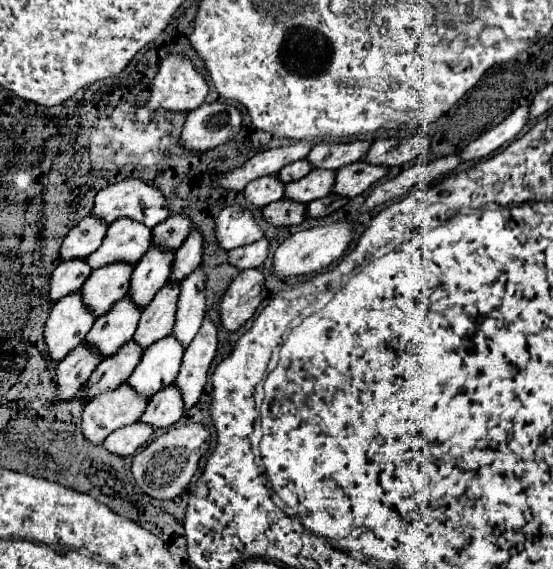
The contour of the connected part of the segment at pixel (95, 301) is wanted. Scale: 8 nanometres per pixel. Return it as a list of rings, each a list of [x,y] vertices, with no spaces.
[[[108,264],[108,268],[92,272],[82,288],[82,302],[86,310],[94,318],[108,314],[112,306],[126,296],[130,274],[132,268],[124,268],[124,264]]]

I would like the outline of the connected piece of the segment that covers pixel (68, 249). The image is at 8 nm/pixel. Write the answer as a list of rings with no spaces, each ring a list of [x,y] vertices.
[[[86,216],[64,238],[64,242],[60,246],[60,260],[66,262],[66,260],[90,256],[102,244],[104,234],[106,234],[104,224],[96,224],[96,220],[92,220],[92,216]]]

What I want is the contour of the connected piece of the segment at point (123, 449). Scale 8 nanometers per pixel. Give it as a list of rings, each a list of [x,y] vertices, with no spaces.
[[[136,422],[128,428],[120,428],[120,430],[112,432],[104,440],[104,448],[116,456],[132,456],[140,446],[144,446],[152,438],[152,434],[154,434],[152,428]]]

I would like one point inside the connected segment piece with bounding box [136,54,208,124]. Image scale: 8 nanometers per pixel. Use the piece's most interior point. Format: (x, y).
(177, 87)

